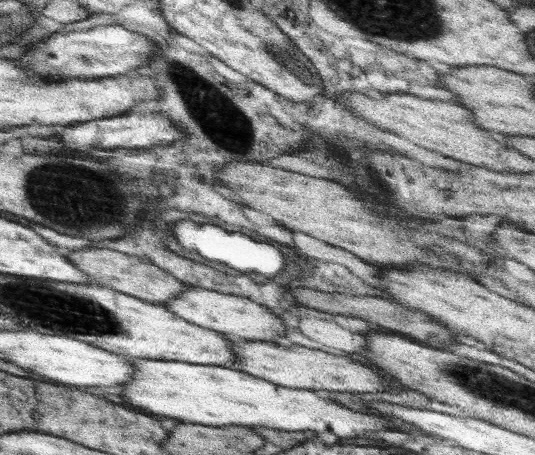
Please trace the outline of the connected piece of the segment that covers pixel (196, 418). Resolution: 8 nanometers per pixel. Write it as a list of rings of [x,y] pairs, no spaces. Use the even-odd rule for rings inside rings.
[[[142,359],[136,360],[136,370],[137,376],[126,385],[121,386],[125,387],[125,392],[120,392],[122,398],[125,402],[129,402],[132,408],[142,410],[144,412],[152,412],[152,414],[164,414],[164,416],[170,416],[170,418],[180,418],[184,422],[188,423],[198,423],[206,426],[221,427],[224,425],[238,425],[245,427],[266,427],[271,429],[278,430],[287,430],[287,431],[299,431],[299,430],[314,430],[318,432],[334,432],[339,438],[352,438],[352,436],[362,436],[362,434],[374,434],[374,432],[380,432],[380,430],[392,430],[395,428],[394,422],[390,417],[385,417],[378,413],[367,412],[365,410],[354,410],[338,404],[338,401],[332,399],[320,398],[316,392],[313,392],[309,389],[292,389],[291,387],[279,386],[278,383],[269,382],[267,379],[257,378],[255,375],[248,374],[244,371],[234,370],[230,367],[216,366],[216,365],[205,365],[205,364],[192,364],[188,362],[179,362],[179,361],[162,361],[162,360],[153,360],[153,359]]]

